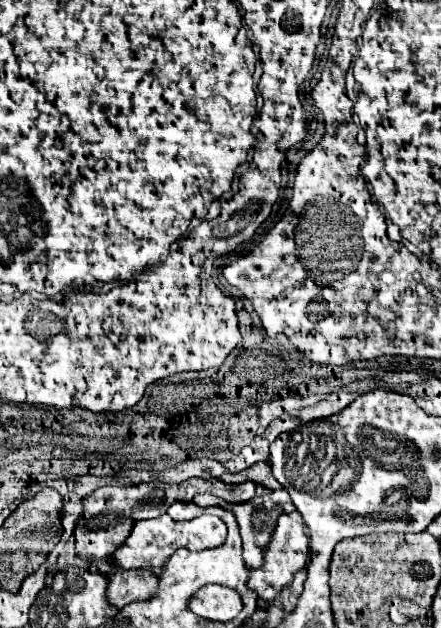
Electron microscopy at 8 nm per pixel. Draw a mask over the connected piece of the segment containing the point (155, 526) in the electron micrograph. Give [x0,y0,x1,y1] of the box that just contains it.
[109,514,227,576]

